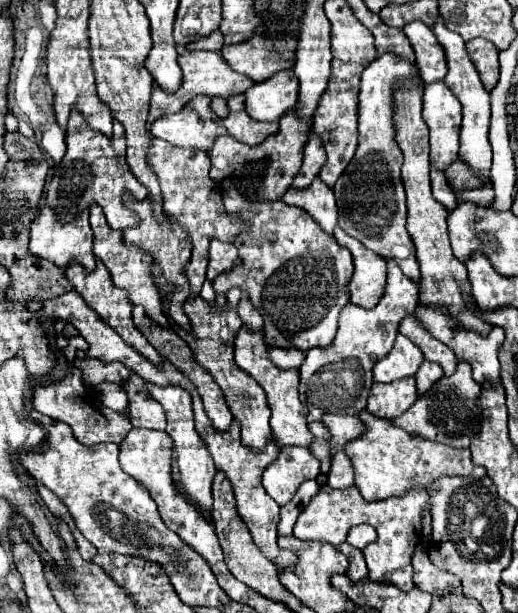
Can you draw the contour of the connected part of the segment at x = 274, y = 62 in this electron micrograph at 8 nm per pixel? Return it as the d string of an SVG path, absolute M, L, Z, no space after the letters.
M261 25L255 29L251 39L235 45L225 45L221 55L233 71L259 83L281 69L289 69L295 63L297 39L293 35L293 31L289 35L279 33L275 39L269 39Z

